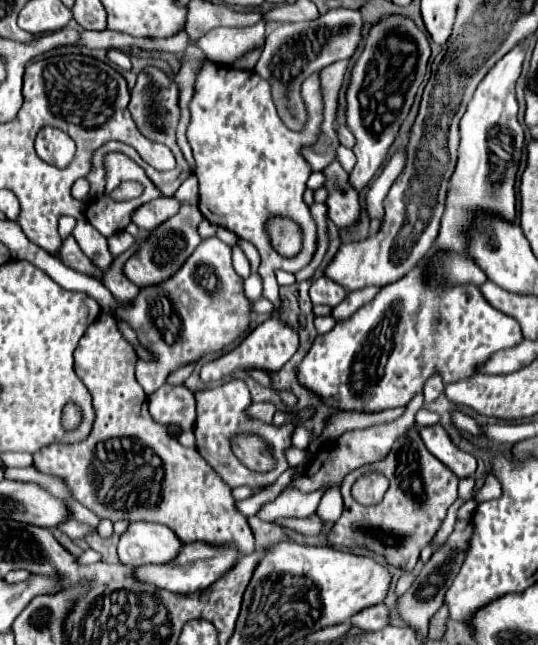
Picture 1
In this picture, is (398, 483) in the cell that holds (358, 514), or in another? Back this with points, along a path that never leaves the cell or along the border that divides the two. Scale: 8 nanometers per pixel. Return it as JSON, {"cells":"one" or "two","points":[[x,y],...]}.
{"cells":"one","points":[[374,517]]}

